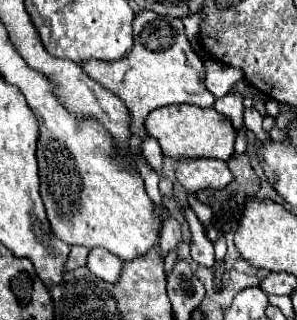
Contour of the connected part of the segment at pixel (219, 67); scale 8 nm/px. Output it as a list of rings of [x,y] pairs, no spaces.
[[[205,59],[205,87],[215,99],[227,95],[231,85],[239,79],[243,79],[241,71],[233,71],[233,67],[215,59]]]

